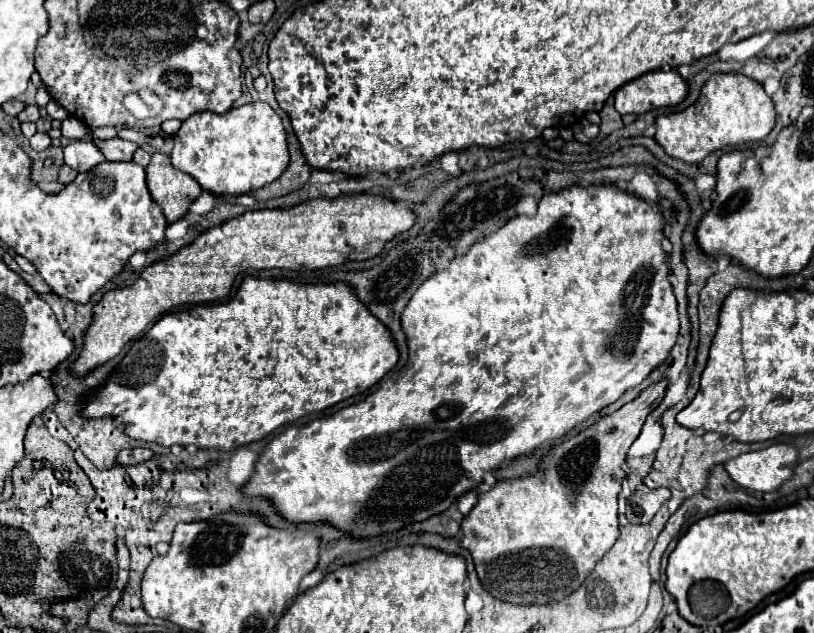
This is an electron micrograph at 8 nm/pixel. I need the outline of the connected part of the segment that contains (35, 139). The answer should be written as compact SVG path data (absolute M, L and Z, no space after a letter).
M36 132L32 138L30 138L30 146L36 150L36 152L42 152L50 146L50 136L46 132Z

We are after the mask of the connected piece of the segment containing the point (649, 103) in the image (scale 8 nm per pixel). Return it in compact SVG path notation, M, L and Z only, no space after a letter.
M674 68L648 72L618 88L614 94L620 114L644 114L654 108L676 106L686 96L688 82Z

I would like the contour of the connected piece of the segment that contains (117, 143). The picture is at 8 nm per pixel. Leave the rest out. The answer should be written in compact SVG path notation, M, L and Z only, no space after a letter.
M112 138L112 140L94 140L98 148L104 152L106 160L132 160L134 150L138 148L136 142L128 142L122 138Z

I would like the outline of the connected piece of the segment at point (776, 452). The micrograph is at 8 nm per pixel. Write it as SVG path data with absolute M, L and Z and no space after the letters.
M774 444L758 452L746 452L730 458L724 464L724 470L736 484L746 490L774 492L792 476L796 464L798 454L794 454L794 446Z

